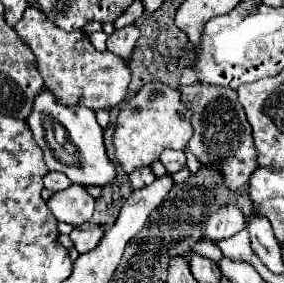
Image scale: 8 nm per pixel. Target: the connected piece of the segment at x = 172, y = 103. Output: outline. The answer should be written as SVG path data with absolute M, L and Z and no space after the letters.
M147 83L135 97L131 97L123 105L117 117L113 133L115 159L119 161L123 171L131 175L133 169L153 165L165 149L185 149L191 133L189 111L185 111L185 105L181 105L179 91L163 83Z

